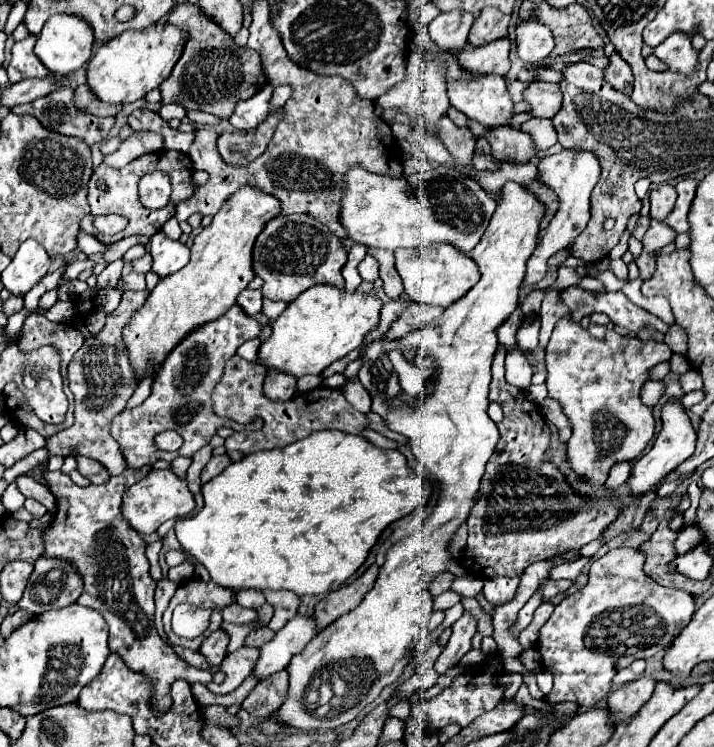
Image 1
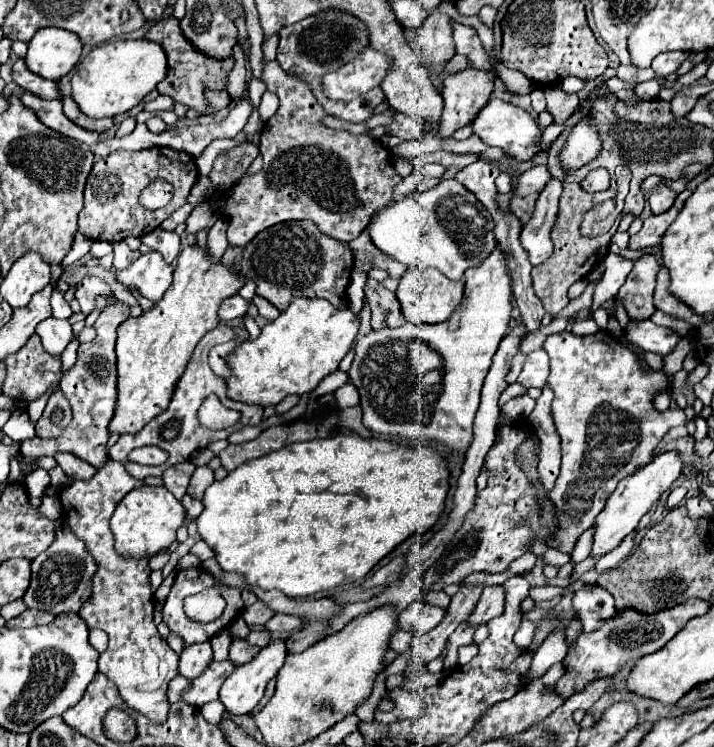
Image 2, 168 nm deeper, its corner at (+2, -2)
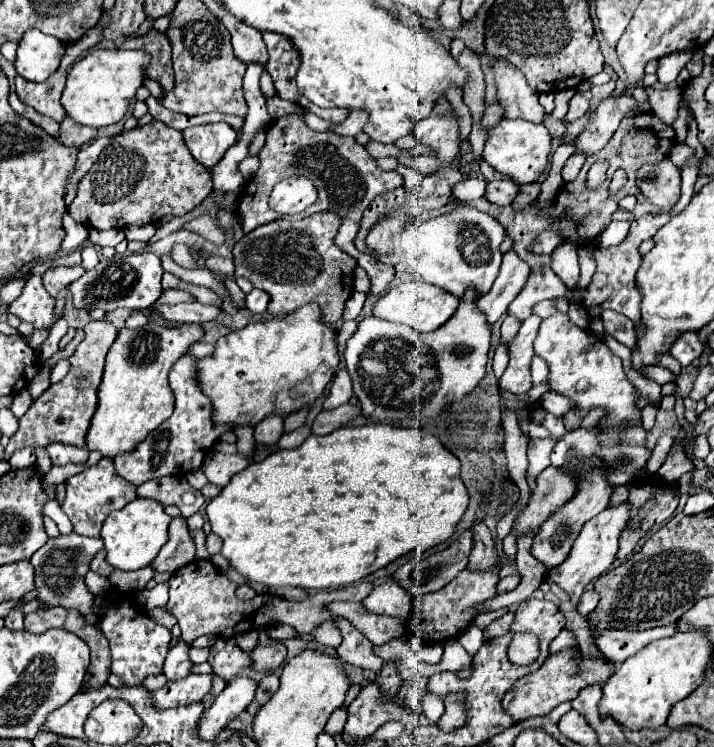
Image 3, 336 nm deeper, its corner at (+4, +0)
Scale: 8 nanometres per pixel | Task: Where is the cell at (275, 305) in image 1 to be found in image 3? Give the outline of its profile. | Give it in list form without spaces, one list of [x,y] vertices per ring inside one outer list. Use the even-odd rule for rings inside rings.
[[[253,289],[245,299],[247,309],[253,311],[253,313],[259,313],[259,315],[267,311],[267,303],[269,303],[269,295],[265,291],[261,291],[261,289]]]

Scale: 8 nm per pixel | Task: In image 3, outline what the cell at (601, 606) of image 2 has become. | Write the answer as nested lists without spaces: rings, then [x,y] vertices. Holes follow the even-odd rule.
[[[667,625],[667,627],[655,627],[655,629],[647,629],[647,631],[603,631],[597,639],[599,643],[599,651],[609,657],[615,663],[623,663],[627,657],[635,655],[637,651],[641,651],[647,643],[655,641],[655,639],[663,639],[663,637],[671,637],[677,633],[675,625]]]

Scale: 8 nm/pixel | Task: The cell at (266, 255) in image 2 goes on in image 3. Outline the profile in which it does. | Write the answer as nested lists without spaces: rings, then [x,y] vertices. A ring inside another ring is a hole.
[[[319,211],[305,219],[291,221],[291,219],[277,219],[273,223],[261,225],[247,233],[243,239],[235,241],[233,245],[233,259],[235,259],[235,277],[243,277],[253,283],[253,287],[263,289],[271,295],[271,303],[267,313],[275,317],[289,315],[307,303],[317,303],[321,309],[321,321],[335,323],[343,315],[345,301],[353,293],[353,271],[357,261],[349,257],[335,245],[335,235],[341,227],[341,217],[333,211]]]

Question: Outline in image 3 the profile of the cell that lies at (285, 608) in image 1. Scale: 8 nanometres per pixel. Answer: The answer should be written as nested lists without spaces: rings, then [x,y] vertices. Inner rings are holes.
[[[253,629],[253,631],[247,631],[247,633],[243,633],[243,635],[239,635],[235,641],[237,641],[237,645],[241,647],[241,651],[245,651],[245,653],[249,653],[251,649],[255,649],[255,645],[257,645],[257,631]]]

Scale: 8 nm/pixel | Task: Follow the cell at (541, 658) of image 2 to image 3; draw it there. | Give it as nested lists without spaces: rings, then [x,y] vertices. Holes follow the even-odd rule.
[[[563,629],[563,631],[553,639],[553,643],[551,643],[551,653],[561,651],[561,649],[569,649],[569,647],[573,647],[573,645],[577,645],[577,643],[579,643],[579,641],[577,641],[575,633],[569,631],[569,629]]]

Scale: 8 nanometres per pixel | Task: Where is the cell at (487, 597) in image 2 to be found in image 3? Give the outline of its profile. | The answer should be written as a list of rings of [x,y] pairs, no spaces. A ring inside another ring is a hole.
[[[509,575],[509,577],[501,579],[501,581],[499,581],[499,585],[497,585],[497,593],[513,591],[513,589],[519,585],[519,581],[521,581],[521,575]]]

